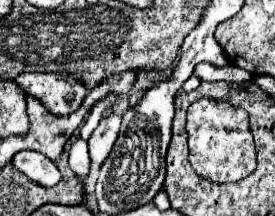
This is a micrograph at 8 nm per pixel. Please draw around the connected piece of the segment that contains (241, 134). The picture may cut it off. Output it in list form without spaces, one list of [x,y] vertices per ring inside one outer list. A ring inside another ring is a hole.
[[[199,99],[187,109],[187,133],[189,133],[189,163],[197,175],[215,183],[241,181],[257,167],[255,143],[249,129],[249,115],[241,107],[233,107],[227,101]]]

